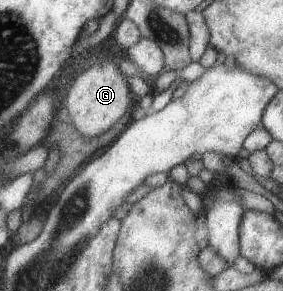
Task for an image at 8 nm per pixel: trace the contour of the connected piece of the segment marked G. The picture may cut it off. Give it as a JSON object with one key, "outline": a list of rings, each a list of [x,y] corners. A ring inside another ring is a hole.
{"outline":[[[97,61],[73,79],[65,93],[65,112],[62,118],[73,128],[87,138],[93,138],[105,133],[112,127],[121,115],[129,109],[131,94],[126,78],[121,75],[116,61]]]}

